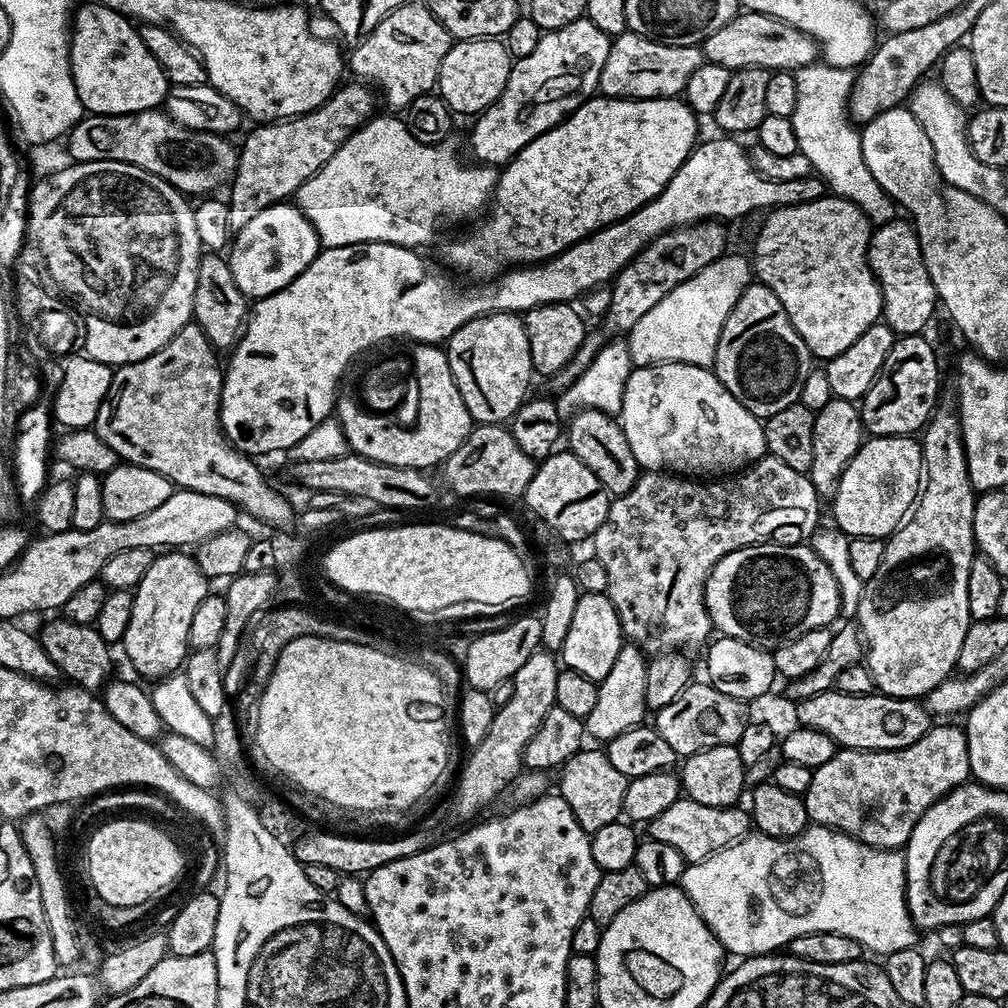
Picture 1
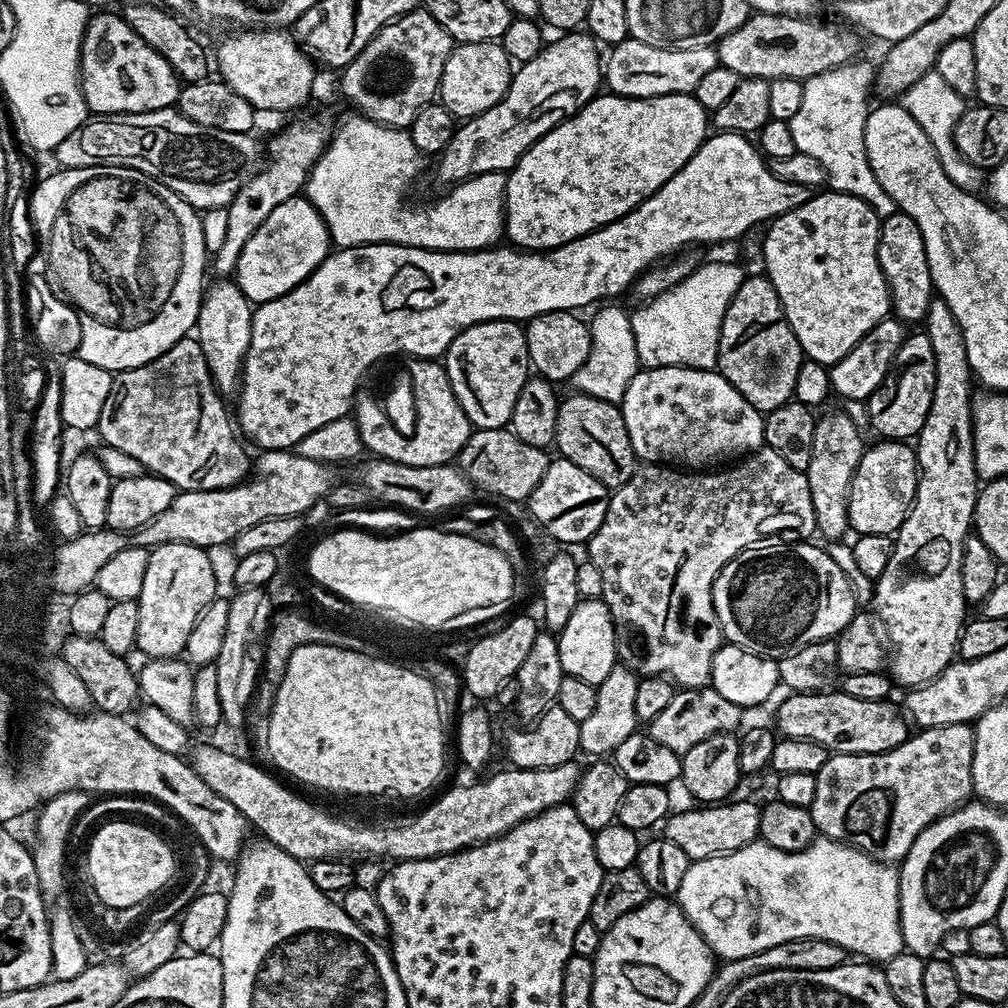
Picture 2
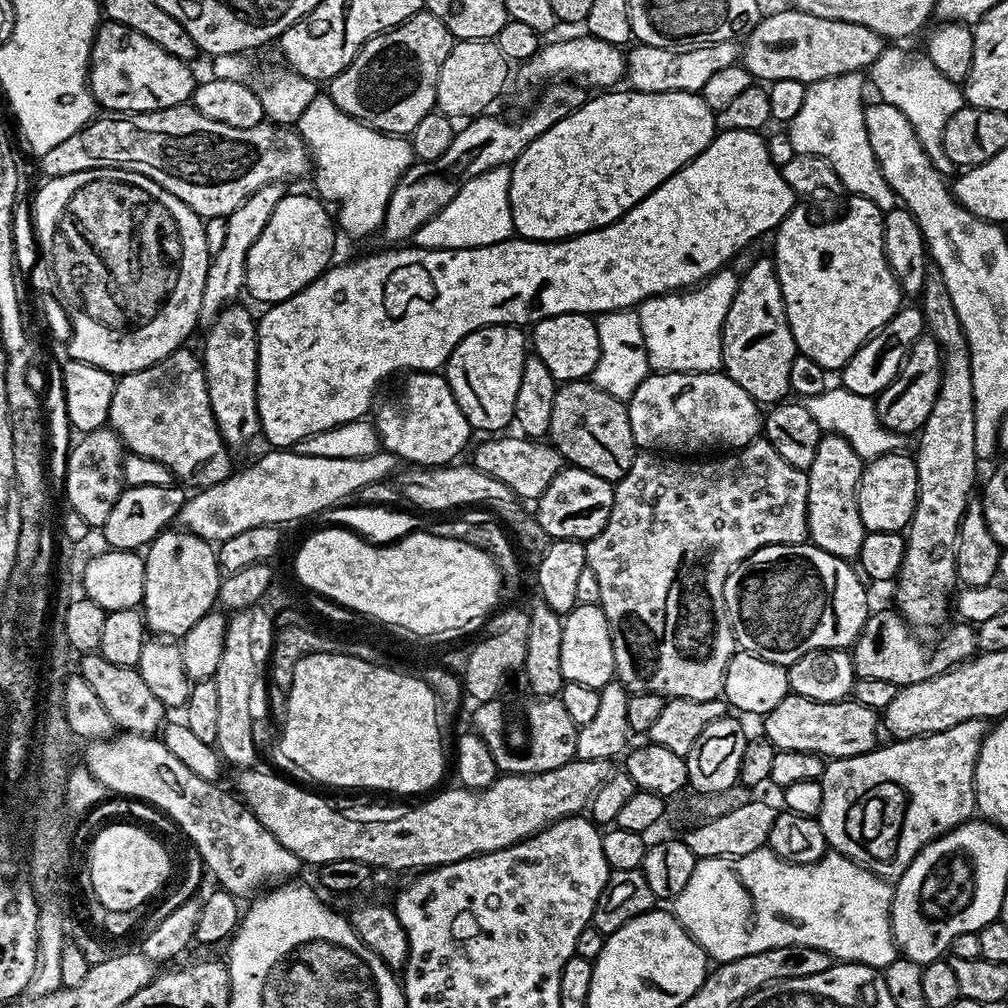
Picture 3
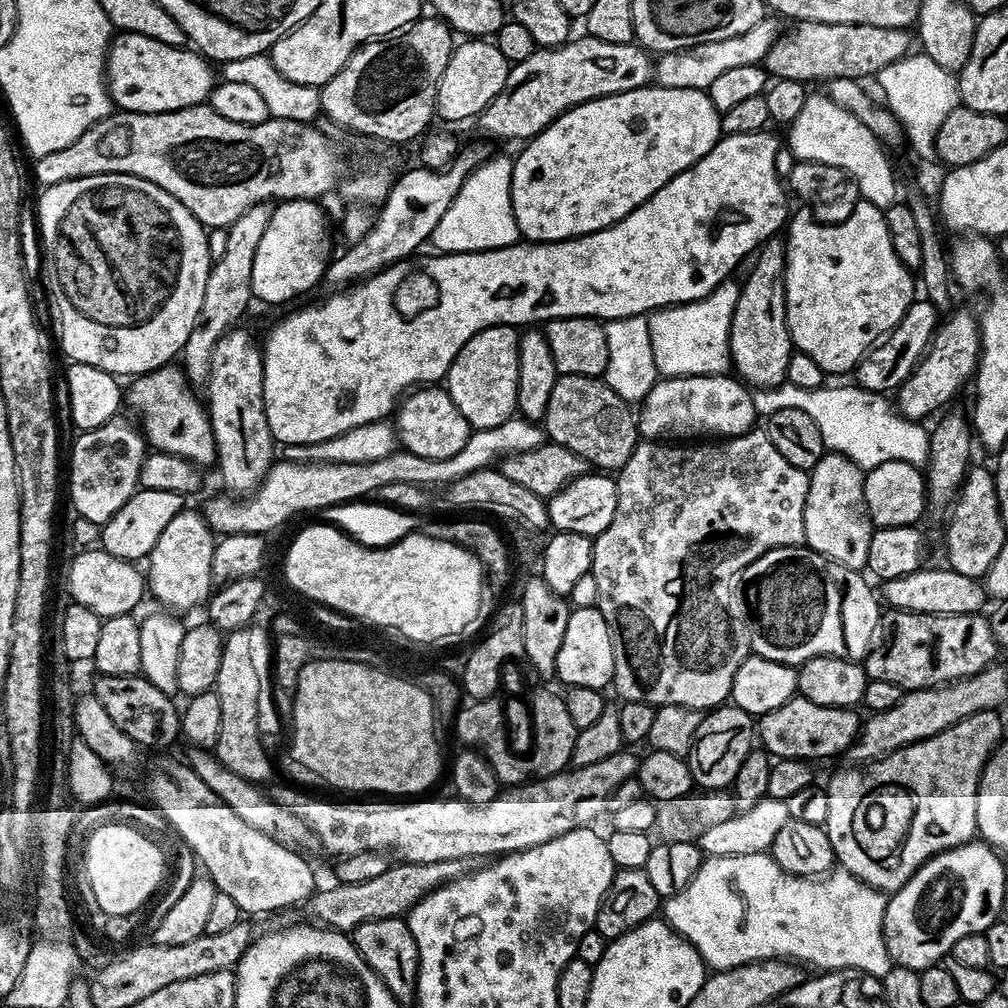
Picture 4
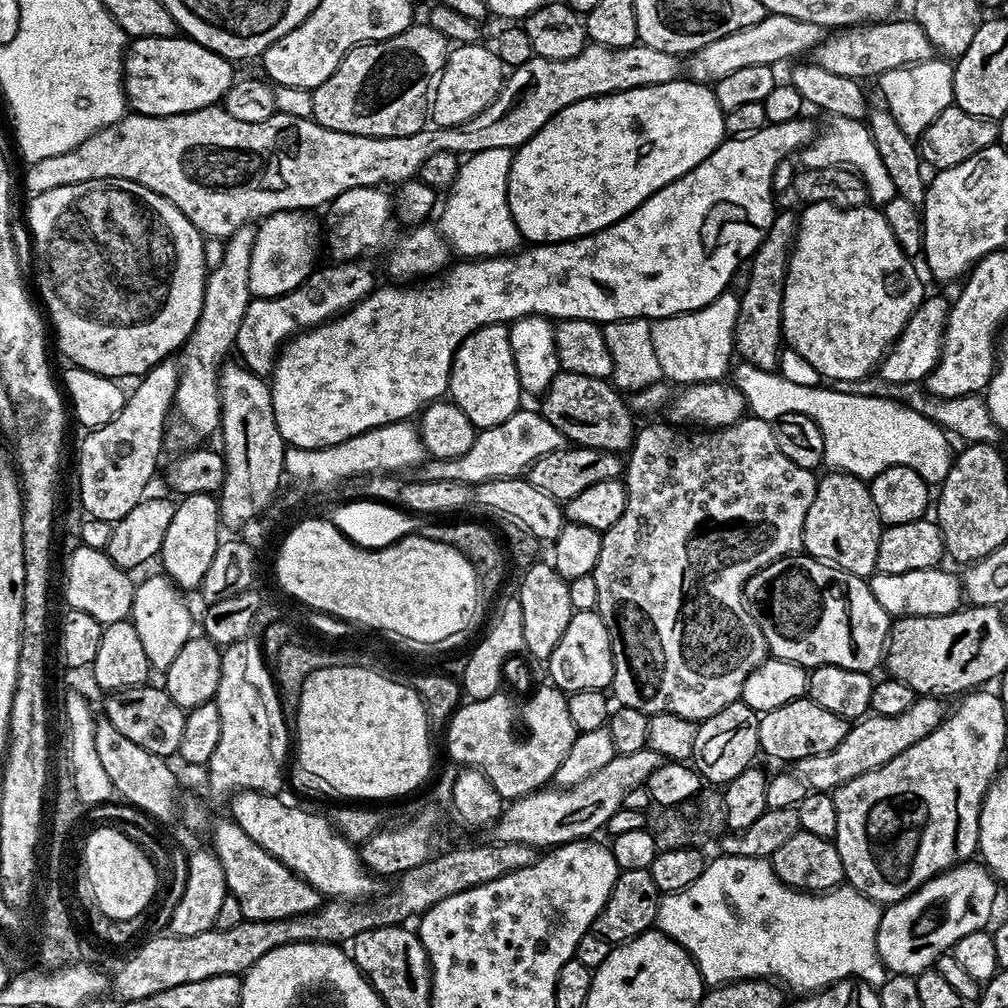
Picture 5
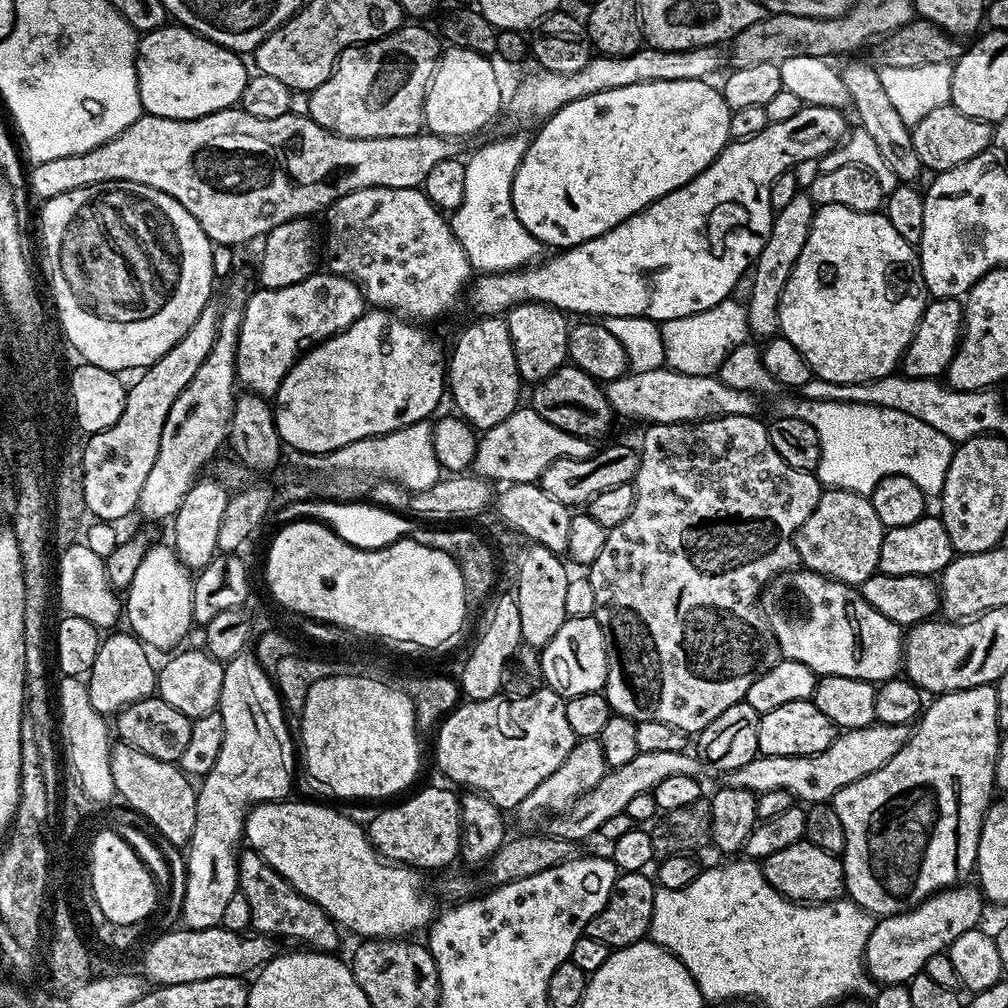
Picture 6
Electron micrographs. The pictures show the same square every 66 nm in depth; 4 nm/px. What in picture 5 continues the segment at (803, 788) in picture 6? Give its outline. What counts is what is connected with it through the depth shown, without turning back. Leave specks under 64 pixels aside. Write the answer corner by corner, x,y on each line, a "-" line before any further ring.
920,696
912,703
910,710
903,714
878,716
869,714
860,717
849,727
846,738
834,746
834,750
826,750
826,754
814,754
810,758
795,761
794,771
804,779
805,784
813,792
832,792
846,782
858,778
858,774
866,774
878,766
886,766
890,758
898,758
902,750
910,750
914,742
922,742
926,734
939,728
946,715
945,701
934,696

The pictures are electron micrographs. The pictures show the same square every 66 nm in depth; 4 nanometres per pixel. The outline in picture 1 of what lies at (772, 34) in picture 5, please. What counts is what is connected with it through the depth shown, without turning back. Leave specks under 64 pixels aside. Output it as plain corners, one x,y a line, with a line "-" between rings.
627,31
612,40
610,50
606,54
606,66
602,66
599,91
605,96
622,100
654,100
658,96
676,98
683,93
686,82
690,82
694,70
698,70
698,66
703,63
705,63
704,53
699,47
666,46
647,40
637,32

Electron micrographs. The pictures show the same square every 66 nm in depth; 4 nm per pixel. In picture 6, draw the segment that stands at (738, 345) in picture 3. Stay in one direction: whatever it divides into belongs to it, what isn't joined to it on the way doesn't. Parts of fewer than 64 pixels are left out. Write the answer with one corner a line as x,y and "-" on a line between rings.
798,190
790,203
775,209
772,218
770,238
764,240
762,250
750,269
752,289
748,292
746,307
748,309
748,330
753,337
772,338
780,331
780,299
782,290
798,262
798,254
802,254
802,246
806,246
806,238
810,238
810,226
814,222
817,205
809,198
807,191

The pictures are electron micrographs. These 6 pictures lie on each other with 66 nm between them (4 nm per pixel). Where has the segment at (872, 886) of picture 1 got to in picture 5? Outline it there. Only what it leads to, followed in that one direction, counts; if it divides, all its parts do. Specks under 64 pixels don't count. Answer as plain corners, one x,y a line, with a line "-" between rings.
717,855
717,860
709,859
705,863
702,874
677,892
661,895
655,927
664,935
670,937
678,946
682,946
690,954
692,961
698,966
700,976
705,985
719,986
732,984
735,980
755,980
757,978
775,978
785,989
793,988
796,994
811,994
821,991
830,984
837,984
840,980
858,979
866,984
879,986
888,979
890,973
881,960
876,956
876,935
878,934
878,922
880,921
881,905
875,904
870,898
863,896
857,888
841,886
827,892
801,892
798,888
791,888
789,884
783,884
774,874
771,863
765,858
746,858
745,856

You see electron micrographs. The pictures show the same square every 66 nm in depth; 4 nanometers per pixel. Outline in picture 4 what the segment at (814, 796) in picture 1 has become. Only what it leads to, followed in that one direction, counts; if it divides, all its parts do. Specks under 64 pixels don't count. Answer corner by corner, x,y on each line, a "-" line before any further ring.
996,710
979,712
930,738
899,748
881,760
863,766
848,766
852,768
834,773
826,783
828,808
823,827
836,855
836,864
843,871
854,874
863,884
891,894
899,890
930,857
973,839
977,835
980,775
988,757
1002,740
1000,715

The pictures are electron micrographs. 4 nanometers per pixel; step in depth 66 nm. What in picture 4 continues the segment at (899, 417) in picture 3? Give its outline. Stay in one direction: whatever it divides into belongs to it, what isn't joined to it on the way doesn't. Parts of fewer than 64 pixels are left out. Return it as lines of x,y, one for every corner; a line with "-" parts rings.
955,312
947,317
948,324
939,325
938,335
916,363
910,378
906,378
894,393
894,407
907,420
924,422
931,412
947,409
952,396
958,395
967,384
969,387
975,377
976,365
980,363
980,321
973,313
971,316
968,312

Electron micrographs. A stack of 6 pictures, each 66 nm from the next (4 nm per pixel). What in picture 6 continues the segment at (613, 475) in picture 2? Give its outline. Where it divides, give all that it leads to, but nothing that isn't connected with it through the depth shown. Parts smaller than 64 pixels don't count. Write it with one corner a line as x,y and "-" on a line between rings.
571,362
565,363
563,368
554,370
550,378
531,385
530,391
532,391
530,407
538,414
542,414
546,422
558,426
558,430
566,430
575,436
597,438
596,436
602,435
611,426
612,418
614,419
612,404
601,381
595,380
593,376
586,374

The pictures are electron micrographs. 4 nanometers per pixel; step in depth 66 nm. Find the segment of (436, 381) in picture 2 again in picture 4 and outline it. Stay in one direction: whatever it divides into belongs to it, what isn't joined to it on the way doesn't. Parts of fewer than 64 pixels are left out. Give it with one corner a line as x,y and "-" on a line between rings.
420,386
409,391
395,409
394,427
403,451
413,452
422,458
450,458
450,454
458,454
458,450
466,446
470,431
466,418
460,413
458,406
454,406
447,390
440,386

